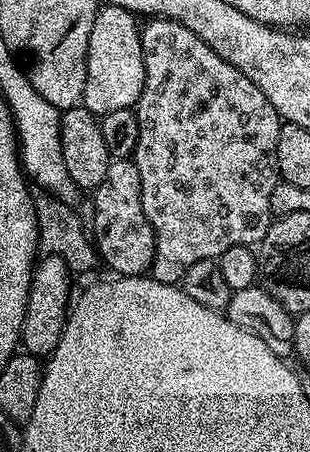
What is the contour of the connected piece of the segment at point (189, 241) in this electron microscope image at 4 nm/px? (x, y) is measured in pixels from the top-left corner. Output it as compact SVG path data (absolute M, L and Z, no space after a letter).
M162 19L148 20L141 29L141 51L145 59L145 87L141 91L139 102L133 107L139 124L137 147L133 160L137 167L137 175L141 179L141 207L153 227L155 236L155 258L149 273L156 281L166 285L179 285L185 271L189 271L193 263L216 260L225 251L229 251L229 247L258 246L269 231L273 220L271 212L273 187L281 180L277 167L277 135L281 118L279 112L273 107L273 103L265 99L262 91L240 69L225 63L225 59L221 59L221 55L217 55L213 47L205 43L205 39L197 39L197 35L193 35L189 27L181 27L181 23Z

